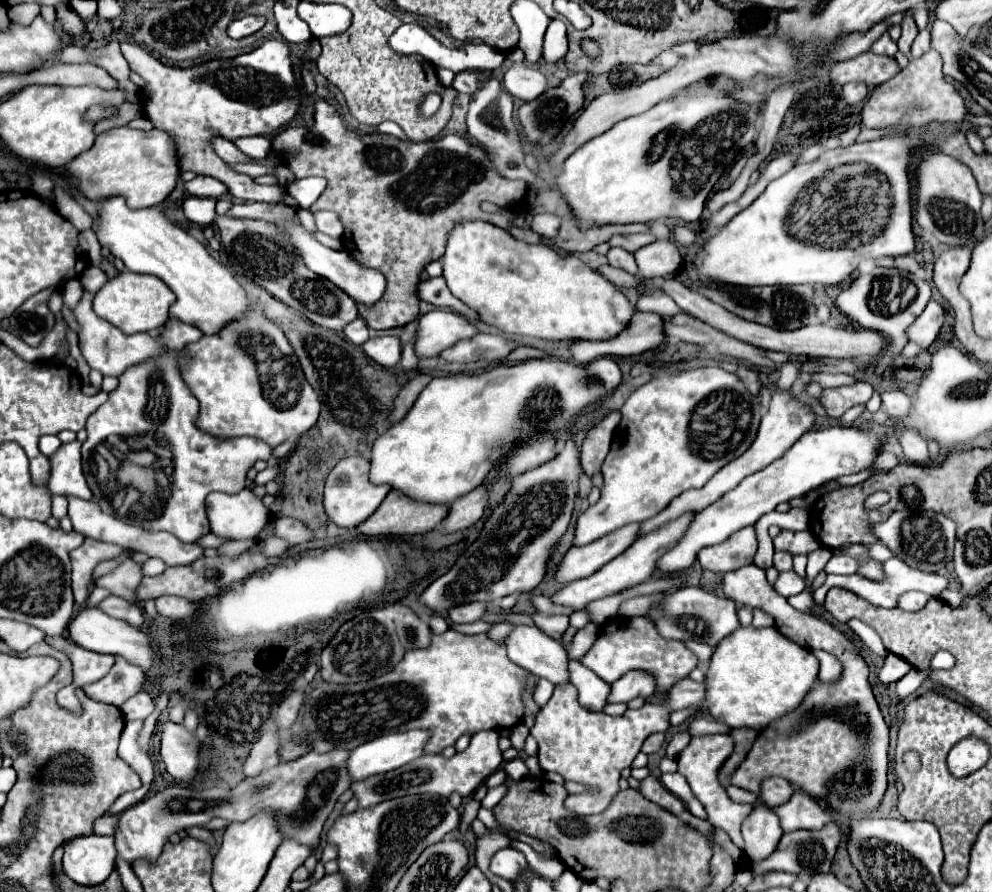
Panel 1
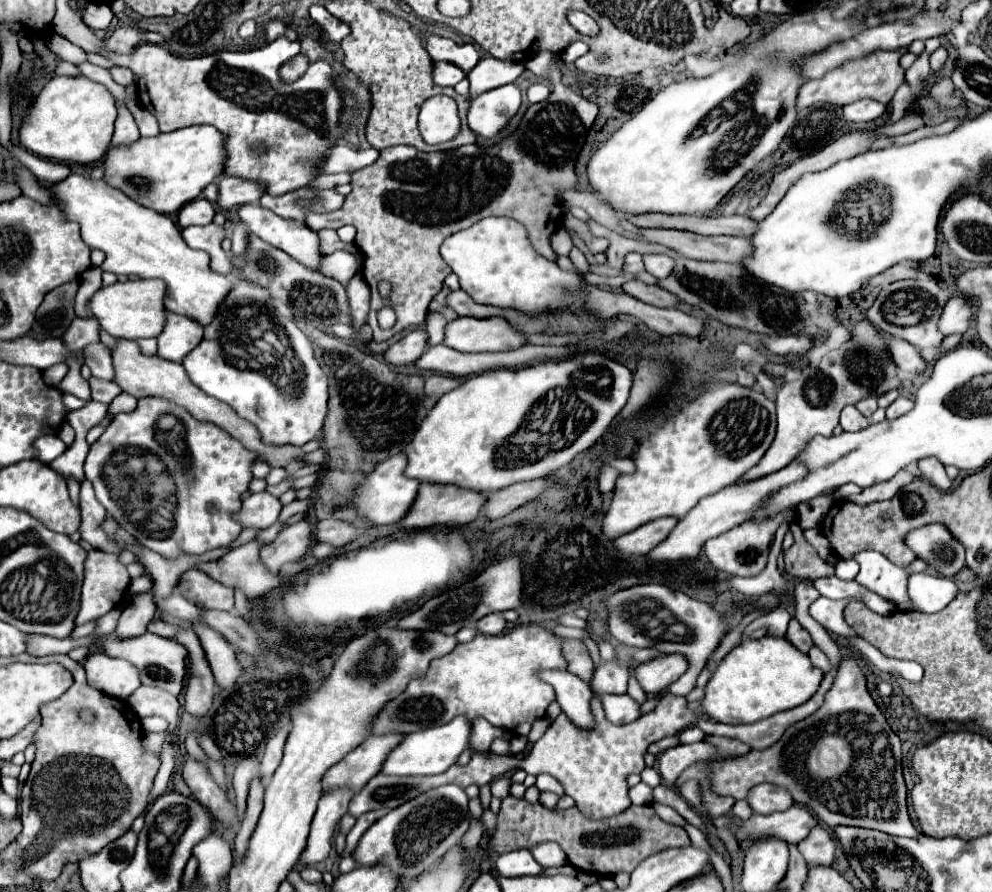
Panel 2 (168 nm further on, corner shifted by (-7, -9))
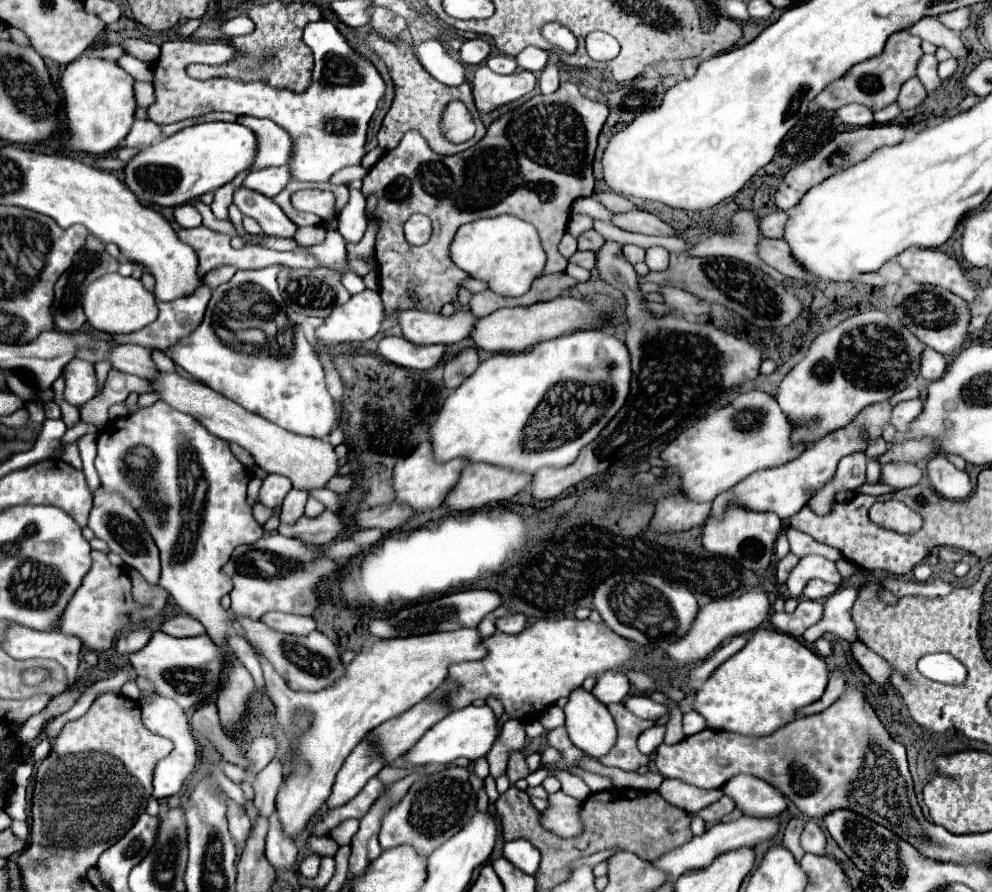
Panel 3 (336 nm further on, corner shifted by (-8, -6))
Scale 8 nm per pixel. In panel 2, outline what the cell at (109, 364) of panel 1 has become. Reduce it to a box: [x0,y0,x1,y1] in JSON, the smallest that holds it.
[111,339,303,467]

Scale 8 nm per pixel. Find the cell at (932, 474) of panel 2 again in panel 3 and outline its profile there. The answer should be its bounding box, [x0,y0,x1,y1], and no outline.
[928,454,972,500]

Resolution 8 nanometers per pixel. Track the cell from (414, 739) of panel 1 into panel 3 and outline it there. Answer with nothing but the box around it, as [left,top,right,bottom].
[406,706,500,766]

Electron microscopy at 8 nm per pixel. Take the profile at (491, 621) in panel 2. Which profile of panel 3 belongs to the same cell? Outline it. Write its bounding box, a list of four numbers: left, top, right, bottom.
[496,614,528,634]

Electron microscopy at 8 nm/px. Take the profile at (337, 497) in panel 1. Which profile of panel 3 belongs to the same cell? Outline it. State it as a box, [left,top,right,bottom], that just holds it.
[394,442,468,510]

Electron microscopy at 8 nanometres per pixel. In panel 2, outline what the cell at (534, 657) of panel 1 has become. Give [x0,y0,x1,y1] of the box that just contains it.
[539,669,593,727]

